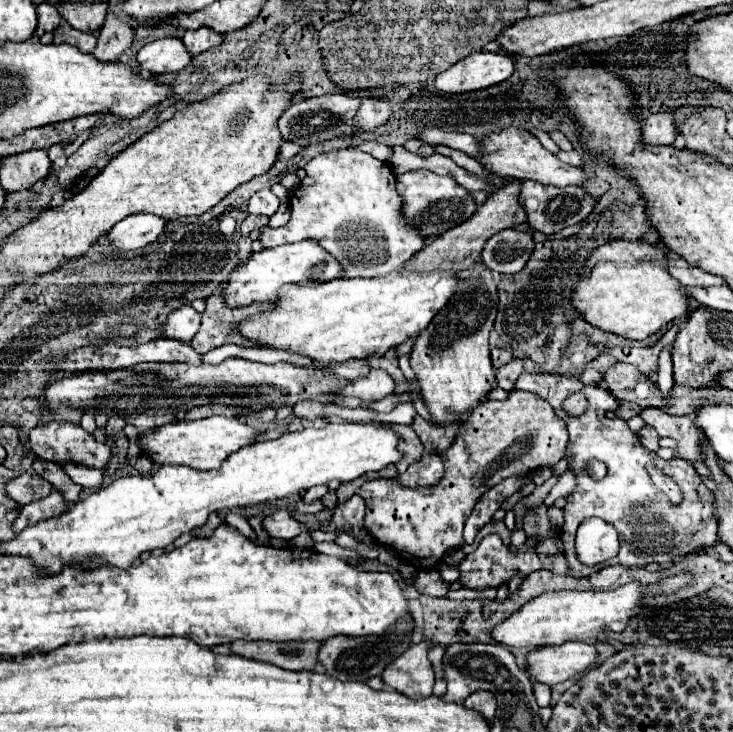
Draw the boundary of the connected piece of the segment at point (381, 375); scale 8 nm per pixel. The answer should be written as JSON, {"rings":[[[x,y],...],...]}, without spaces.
{"rings":[[[370,370],[366,376],[350,380],[336,394],[338,396],[356,396],[360,400],[380,400],[386,394],[394,392],[394,380],[384,370]]]}

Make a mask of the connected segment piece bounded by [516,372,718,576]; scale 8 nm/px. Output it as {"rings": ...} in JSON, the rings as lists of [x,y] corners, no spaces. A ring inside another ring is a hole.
{"rings":[[[522,372],[516,380],[516,388],[534,392],[550,402],[556,414],[568,424],[570,440],[566,452],[572,456],[570,468],[578,476],[578,488],[568,496],[564,506],[564,528],[560,530],[560,538],[564,542],[564,556],[568,558],[568,566],[572,576],[590,576],[590,572],[582,572],[584,564],[578,564],[578,556],[574,550],[574,536],[582,520],[598,516],[606,522],[614,524],[620,534],[620,552],[610,564],[622,566],[644,566],[648,562],[670,562],[676,554],[686,556],[704,546],[712,546],[716,536],[716,518],[712,506],[712,492],[702,484],[694,466],[688,460],[672,458],[662,460],[656,452],[642,446],[638,436],[630,432],[624,420],[610,420],[606,412],[616,410],[616,398],[602,386],[586,386],[578,378],[566,378],[560,374],[544,374],[544,372]],[[582,392],[588,398],[588,410],[582,416],[570,416],[562,404],[568,396]],[[590,460],[600,460],[606,464],[608,474],[604,480],[592,480],[586,472],[586,464]],[[646,464],[654,464],[666,476],[670,476],[682,488],[682,502],[678,506],[664,506],[664,498],[654,488],[650,474],[646,472]]]}

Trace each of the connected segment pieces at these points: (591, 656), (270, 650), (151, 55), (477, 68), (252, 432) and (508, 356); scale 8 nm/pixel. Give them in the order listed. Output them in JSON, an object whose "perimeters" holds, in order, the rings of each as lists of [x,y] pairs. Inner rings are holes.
{"perimeters":[[[[570,640],[560,646],[542,646],[528,654],[528,674],[538,682],[554,686],[576,674],[588,672],[598,660],[592,644]]],[[[236,640],[230,644],[230,652],[270,662],[286,670],[314,670],[318,660],[320,642],[262,642],[262,640]]],[[[160,38],[154,42],[148,42],[138,52],[138,62],[144,70],[156,74],[164,72],[178,72],[186,68],[192,60],[188,50],[184,48],[180,38]]],[[[472,52],[448,70],[436,76],[436,88],[450,94],[488,88],[508,80],[514,72],[514,62],[506,54]]],[[[210,416],[194,422],[178,420],[138,438],[144,454],[158,464],[186,464],[196,470],[212,470],[212,468],[220,468],[220,464],[242,446],[254,444],[258,436],[260,432],[256,428],[240,422],[238,418]]],[[[492,348],[492,364],[494,364],[494,368],[500,368],[500,366],[506,364],[508,360],[512,360],[512,352],[510,352],[510,350]]]]}

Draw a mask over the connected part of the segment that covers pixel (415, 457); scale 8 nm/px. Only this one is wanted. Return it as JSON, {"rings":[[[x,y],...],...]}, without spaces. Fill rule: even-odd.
{"rings":[[[398,426],[394,428],[398,434],[400,434],[400,450],[404,452],[404,460],[396,464],[396,470],[398,474],[404,474],[408,466],[412,466],[414,462],[418,462],[424,454],[424,446],[418,438],[418,434],[410,428],[410,426]]]}

